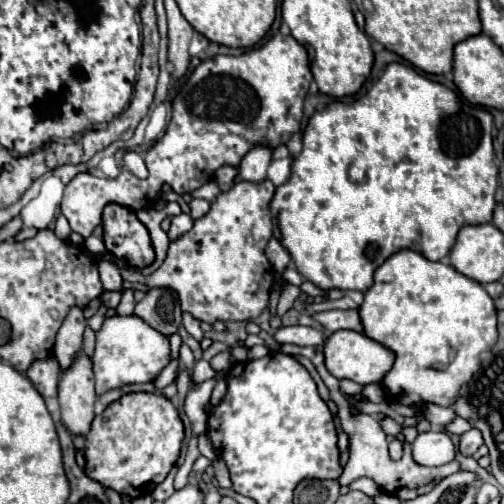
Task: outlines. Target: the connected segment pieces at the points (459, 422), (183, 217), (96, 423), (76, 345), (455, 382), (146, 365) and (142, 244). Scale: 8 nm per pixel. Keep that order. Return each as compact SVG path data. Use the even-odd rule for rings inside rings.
M455 416L447 426L445 426L445 432L447 434L457 434L457 436L461 436L463 432L467 432L471 426L467 424L467 420L463 420L463 418L459 418L459 416Z
M181 212L179 216L173 216L173 218L171 218L171 228L169 228L169 232L167 232L167 234L169 234L169 240L171 240L171 242L177 240L181 234L189 232L191 226L193 226L193 218L191 218L189 214Z
M135 392L135 394L125 394L117 402L111 402L103 414L95 416L91 430L85 436L85 474L105 488L111 488L119 492L123 498L141 498L149 496L157 484L165 480L165 476L171 472L175 466L179 454L181 454L181 444L183 444L183 422L177 414L177 408L161 394L147 394L147 392Z
M79 306L69 308L63 326L57 332L55 344L53 344L53 356L59 360L61 368L69 368L73 358L81 352L83 342L83 330L87 326L87 320L83 316L83 310Z
M409 248L395 252L375 270L375 284L365 292L359 316L365 334L395 352L395 364L383 378L383 386L387 394L395 394L395 402L399 404L419 406L421 402L435 402L439 406L451 406L459 388L479 370L481 352L491 350L497 342L497 310L483 284L463 276L453 266L431 262ZM451 350L457 350L453 360L449 358Z
M113 316L105 318L101 330L95 332L97 344L93 354L93 372L95 372L95 390L101 396L107 390L121 388L125 384L145 384L159 376L159 372L169 364L169 338L155 328L151 328L143 318L131 316Z
M107 204L103 210L103 242L105 242L107 252L111 252L125 266L141 270L145 266L151 266L155 260L155 250L153 250L145 224L139 222L139 218L135 216L133 210L129 210L121 204Z

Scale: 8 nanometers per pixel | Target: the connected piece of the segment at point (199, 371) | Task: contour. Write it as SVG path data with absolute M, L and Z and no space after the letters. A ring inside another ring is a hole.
M197 360L197 362L195 362L193 374L191 374L191 382L193 382L193 384L201 384L201 382L205 382L205 380L211 380L213 376L217 376L217 374L213 372L213 368L209 366L207 360Z

